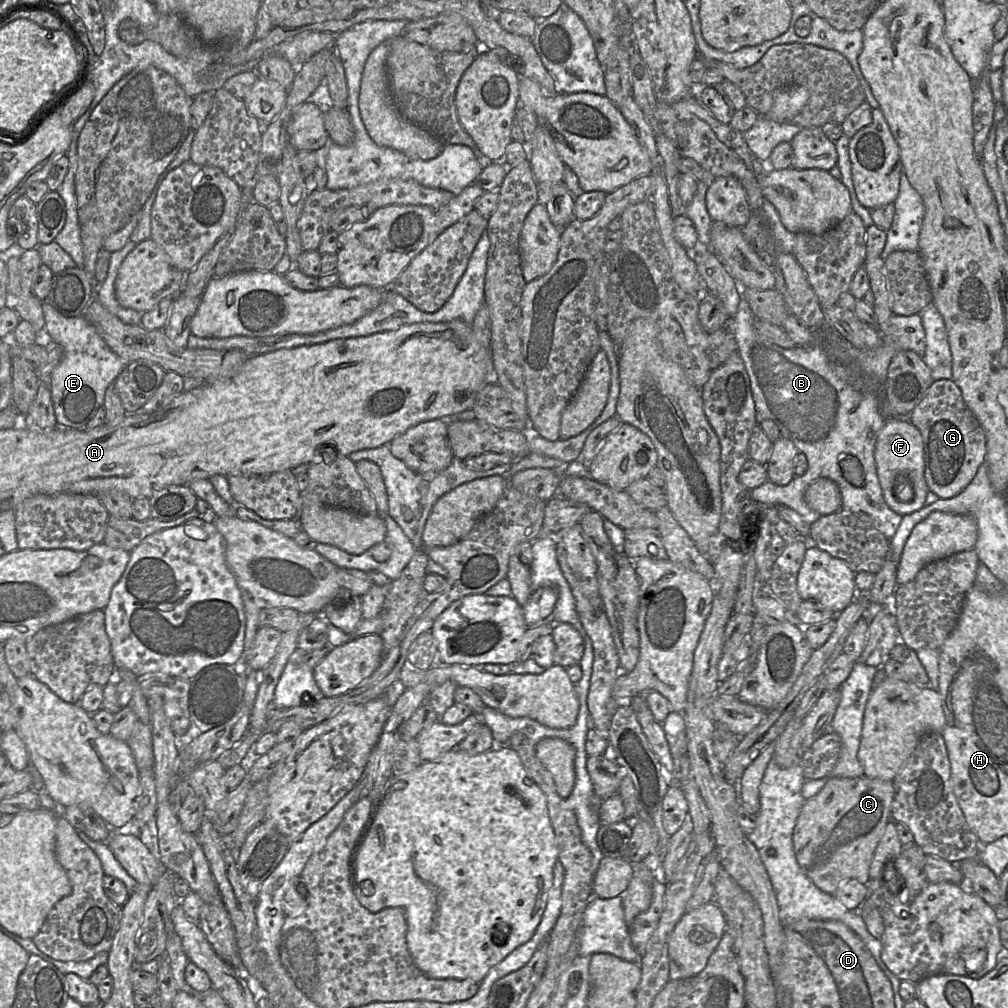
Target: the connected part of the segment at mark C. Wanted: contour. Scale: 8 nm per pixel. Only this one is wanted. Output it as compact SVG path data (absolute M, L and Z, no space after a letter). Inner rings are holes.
M865 775L855 778L832 778L827 781L824 787L813 797L805 800L793 830L792 841L796 860L803 873L813 882L822 892L834 895L838 887L849 879L856 879L862 884L867 885L870 866L873 860L875 849L883 836L885 828L891 819L891 804L894 796L893 781L868 778Z

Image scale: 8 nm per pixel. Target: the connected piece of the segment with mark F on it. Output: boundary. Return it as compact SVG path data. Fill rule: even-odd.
M888 418L876 440L874 458L877 476L881 486L883 498L889 508L895 513L906 516L925 506L925 499L929 491L924 477L924 444L920 431L908 418ZM910 480L913 496L899 500L894 496L895 481Z

